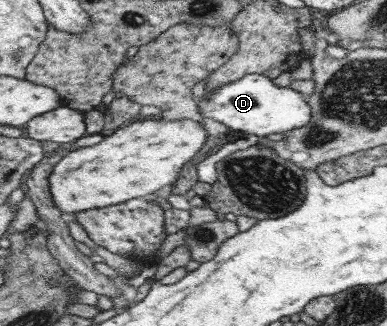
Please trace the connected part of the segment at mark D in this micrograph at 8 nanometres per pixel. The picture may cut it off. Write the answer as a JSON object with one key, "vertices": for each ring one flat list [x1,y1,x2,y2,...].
{"vertices":[[248,74,238,81,220,86,212,93,201,97,199,106,203,116,225,123,232,130,244,134,253,134,261,139,275,133,285,134,294,128,311,123,312,108,302,99,302,93,290,86,277,87,272,78,260,74]]}

